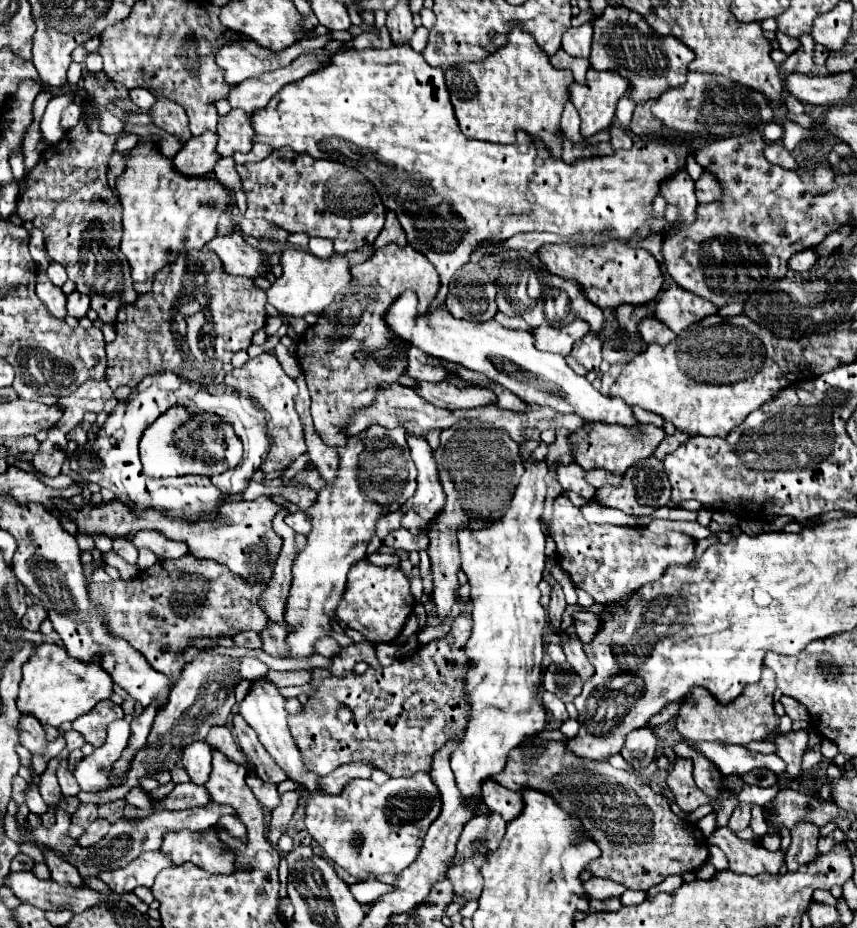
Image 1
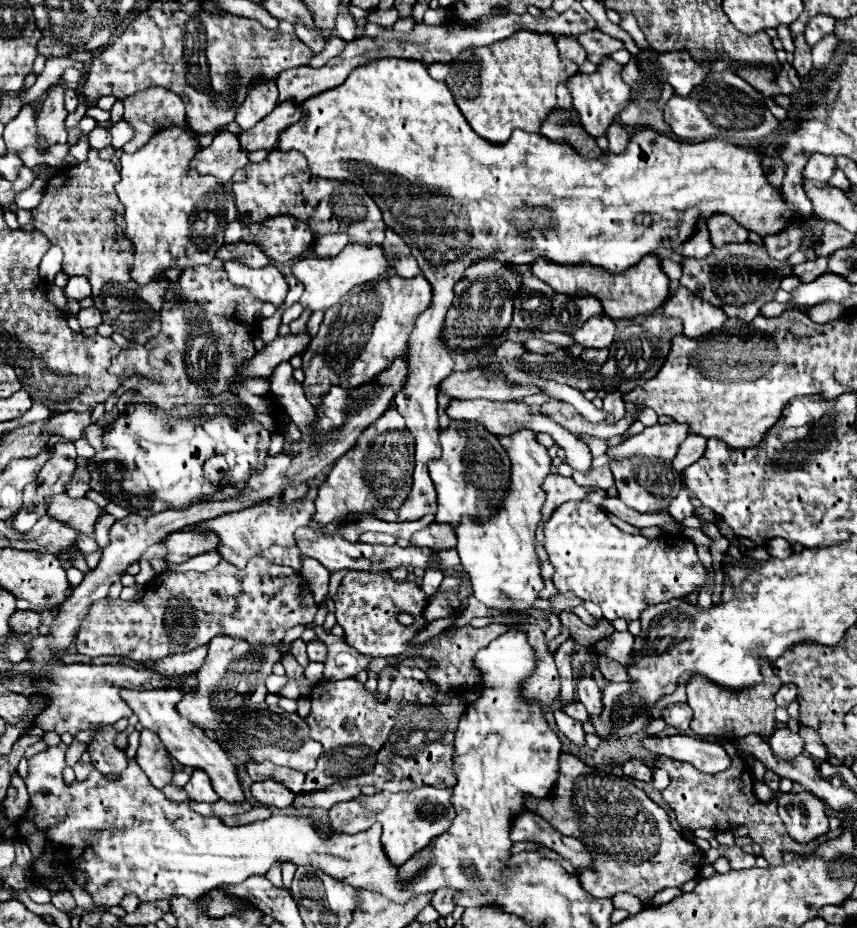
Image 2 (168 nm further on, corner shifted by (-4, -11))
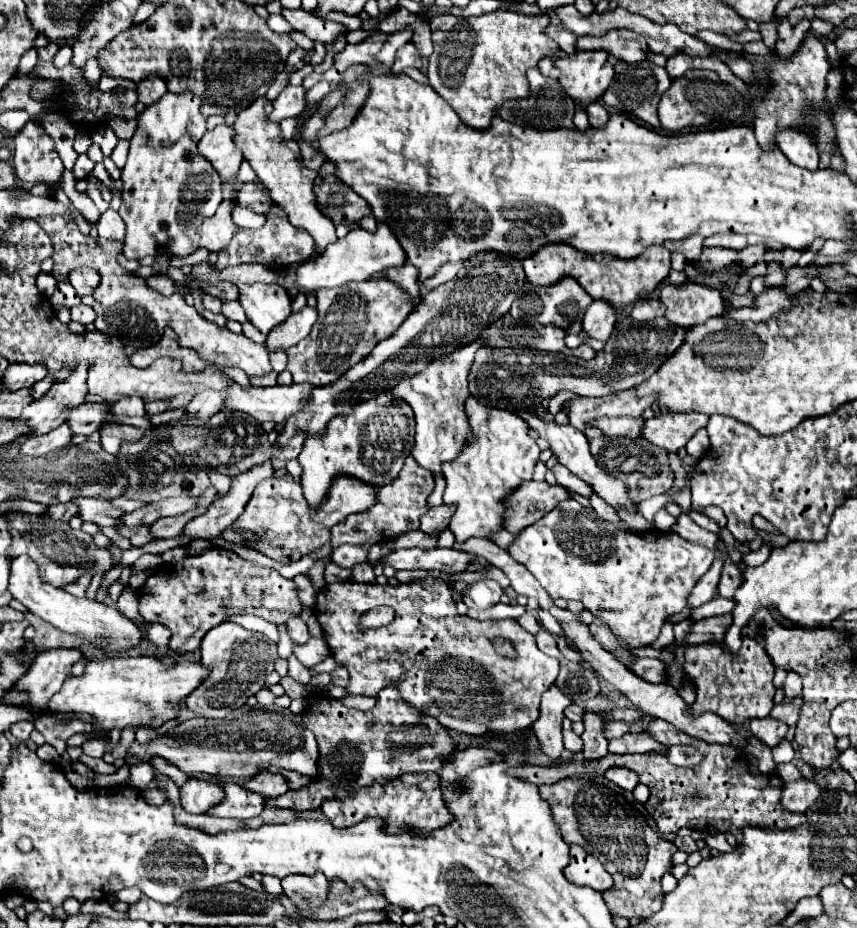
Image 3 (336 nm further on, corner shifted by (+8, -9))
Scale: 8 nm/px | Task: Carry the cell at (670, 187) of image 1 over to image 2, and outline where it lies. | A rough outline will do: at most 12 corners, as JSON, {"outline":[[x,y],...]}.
{"outline":[[704,223],[696,237],[676,251],[684,257],[702,259],[714,249]]}

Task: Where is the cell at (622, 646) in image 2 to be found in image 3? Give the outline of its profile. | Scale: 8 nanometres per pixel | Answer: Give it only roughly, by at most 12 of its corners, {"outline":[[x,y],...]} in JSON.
{"outline":[[634,657],[628,669],[638,677],[664,681],[664,663],[660,659]]}

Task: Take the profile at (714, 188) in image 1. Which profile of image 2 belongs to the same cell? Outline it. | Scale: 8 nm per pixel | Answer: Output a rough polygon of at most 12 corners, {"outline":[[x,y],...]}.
{"outline":[[726,215],[708,225],[714,247],[746,243],[748,231]]}

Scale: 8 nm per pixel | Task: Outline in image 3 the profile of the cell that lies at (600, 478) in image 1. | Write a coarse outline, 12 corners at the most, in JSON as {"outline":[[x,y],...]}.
{"outline":[[564,465],[552,471],[562,487],[574,493],[592,493],[580,477],[570,473]]}

